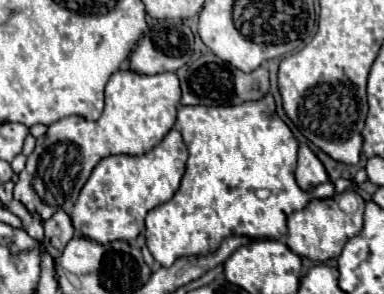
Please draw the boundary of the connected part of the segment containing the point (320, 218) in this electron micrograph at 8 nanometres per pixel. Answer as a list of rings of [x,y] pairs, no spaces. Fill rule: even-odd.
[[[347,190],[347,196],[351,196],[355,202],[353,202],[353,208],[349,206],[349,210],[345,210],[341,206],[341,198],[343,194],[335,194],[331,198],[323,198],[323,200],[311,200],[303,210],[299,212],[293,212],[289,218],[287,218],[287,238],[285,238],[285,244],[299,256],[303,258],[311,258],[315,262],[325,262],[325,260],[331,260],[331,258],[337,258],[339,252],[343,250],[345,242],[349,238],[353,238],[355,234],[361,232],[363,228],[363,208],[365,208],[365,200],[353,192],[353,190]]]

